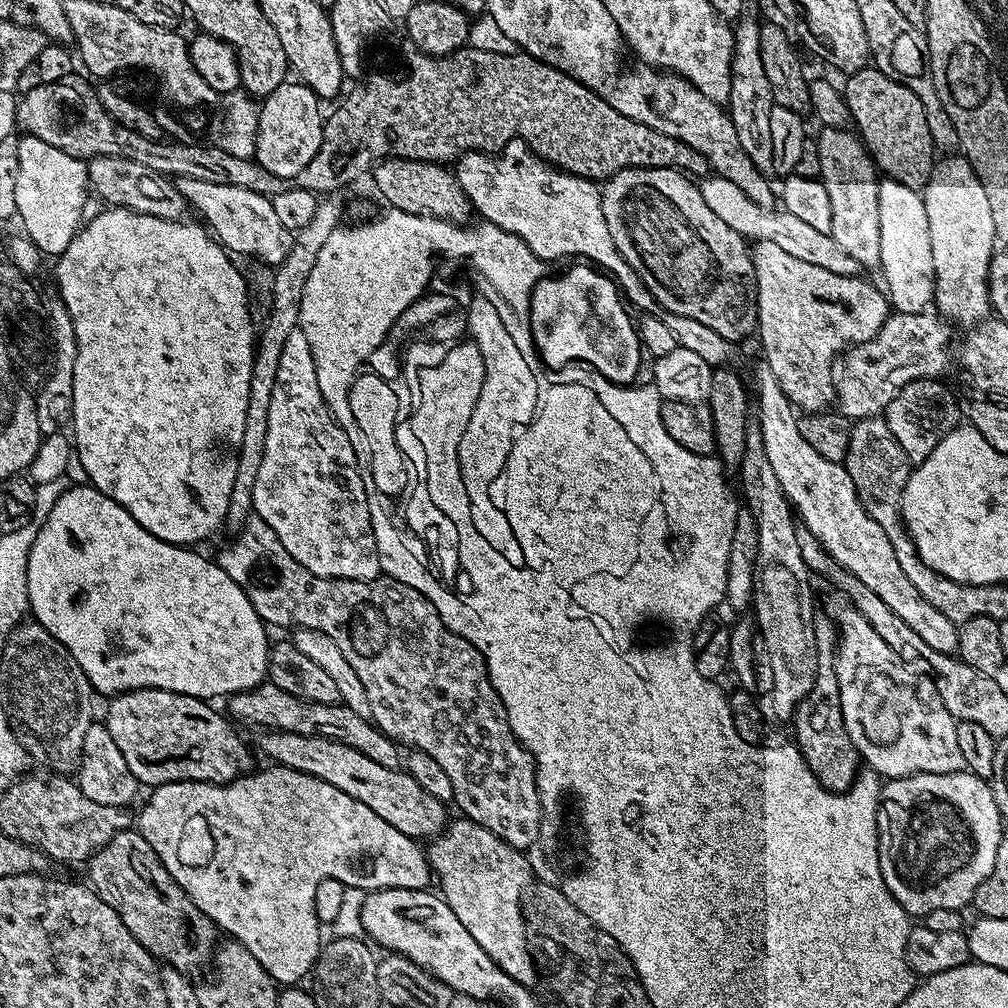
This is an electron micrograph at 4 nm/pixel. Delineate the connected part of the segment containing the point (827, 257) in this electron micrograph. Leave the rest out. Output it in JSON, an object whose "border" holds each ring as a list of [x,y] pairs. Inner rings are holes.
{"border":[[[709,174],[699,181],[698,187],[702,198],[706,200],[706,206],[710,206],[710,210],[714,210],[714,214],[718,214],[718,218],[722,218],[722,222],[726,222],[726,226],[730,226],[730,230],[744,237],[745,241],[774,242],[777,246],[782,246],[786,254],[791,254],[801,262],[811,262],[813,266],[822,266],[822,270],[831,270],[834,274],[854,276],[861,271],[860,263],[850,254],[846,254],[846,250],[842,250],[842,246],[834,242],[831,234],[822,230],[813,230],[808,223],[800,221],[795,214],[762,208],[750,202],[750,198],[746,198],[746,194],[742,194],[742,190],[734,186],[734,182]]]}

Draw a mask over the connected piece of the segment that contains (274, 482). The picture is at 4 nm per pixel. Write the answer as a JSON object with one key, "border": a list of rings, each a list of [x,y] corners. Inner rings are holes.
{"border":[[[299,326],[290,330],[290,335],[286,337],[286,346],[282,346],[282,358],[278,362],[278,378],[274,378],[274,394],[270,398],[270,418],[266,422],[266,454],[262,458],[262,466],[259,467],[258,478],[255,479],[253,486],[252,511],[255,515],[261,516],[266,526],[274,530],[274,534],[278,534],[278,542],[286,546],[290,558],[306,566],[310,574],[335,580],[375,580],[381,575],[380,559],[374,542],[374,530],[370,518],[370,501],[366,498],[360,464],[354,454],[354,444],[350,442],[346,430],[342,430],[342,426],[333,418],[332,411],[328,409],[328,404],[324,401],[322,390],[318,390],[318,370],[314,370],[314,354],[310,354],[306,334],[302,334]]]}

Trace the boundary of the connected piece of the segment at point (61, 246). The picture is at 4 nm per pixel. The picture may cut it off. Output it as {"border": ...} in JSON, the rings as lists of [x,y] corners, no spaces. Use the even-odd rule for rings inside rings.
{"border":[[[27,134],[19,138],[20,145],[14,148],[18,158],[18,186],[14,190],[18,198],[16,216],[24,223],[23,235],[32,241],[37,252],[58,258],[70,246],[82,224],[82,206],[90,197],[88,165],[77,156],[58,150],[58,146],[42,142],[42,138]]]}

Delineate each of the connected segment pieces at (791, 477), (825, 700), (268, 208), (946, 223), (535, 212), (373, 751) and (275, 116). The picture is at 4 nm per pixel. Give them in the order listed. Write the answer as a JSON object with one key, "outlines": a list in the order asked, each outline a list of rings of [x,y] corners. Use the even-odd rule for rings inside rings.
{"outlines":[[[[763,362],[757,364],[754,400],[755,403],[756,400],[760,403],[758,427],[762,434],[766,458],[770,458],[770,466],[774,469],[778,482],[782,482],[782,490],[786,494],[788,503],[803,527],[808,528],[818,538],[824,549],[847,572],[858,578],[858,582],[870,586],[870,590],[874,590],[874,594],[878,594],[878,598],[882,598],[882,602],[886,602],[886,606],[890,606],[890,610],[894,610],[894,614],[898,614],[898,618],[902,618],[902,622],[906,622],[906,626],[910,626],[910,630],[914,630],[920,635],[922,642],[926,642],[926,646],[934,646],[934,650],[939,652],[955,653],[959,646],[957,624],[950,622],[950,618],[946,618],[946,614],[942,614],[936,607],[930,606],[930,602],[926,602],[926,598],[922,598],[922,594],[918,594],[918,590],[912,585],[910,578],[906,578],[902,566],[898,566],[898,557],[894,554],[894,546],[890,546],[890,538],[886,538],[886,530],[882,530],[882,526],[878,526],[878,522],[874,522],[874,518],[870,518],[870,514],[862,506],[862,502],[858,498],[858,490],[854,490],[854,478],[850,478],[843,463],[830,462],[830,458],[822,458],[822,454],[818,454],[818,450],[814,450],[814,446],[810,446],[810,442],[806,442],[806,438],[802,438],[802,430],[798,430],[797,409],[793,408],[791,402],[786,398],[782,386],[778,386],[778,378],[774,378],[770,366]]],[[[828,618],[817,619],[816,648],[820,652],[820,665],[814,686],[801,704],[796,706],[796,714],[790,721],[790,727],[796,731],[794,743],[800,749],[802,758],[818,778],[818,782],[829,792],[846,792],[856,782],[862,768],[862,761],[856,752],[850,734],[846,732],[846,722],[840,709],[840,691],[834,664],[834,645],[838,633],[835,623]]],[[[186,176],[175,177],[174,183],[189,209],[204,215],[203,223],[229,253],[273,266],[281,264],[286,254],[290,254],[294,234],[282,226],[269,197],[242,186],[221,186],[218,182],[205,182]]],[[[948,154],[940,159],[935,161],[931,176],[922,189],[924,205],[926,206],[926,218],[929,219],[931,253],[933,255],[935,268],[935,294],[933,296],[933,303],[939,315],[951,323],[955,324],[956,322],[962,325],[962,328],[975,327],[981,321],[987,319],[991,313],[991,300],[989,298],[988,286],[989,266],[992,264],[992,258],[995,255],[998,242],[996,231],[994,230],[994,217],[991,216],[991,205],[987,199],[986,190],[983,189],[982,182],[978,180],[978,176],[974,172],[973,167],[970,166],[968,160],[960,154]]],[[[511,140],[506,142],[504,149],[498,152],[493,152],[491,154],[486,152],[467,152],[466,155],[460,157],[459,160],[455,161],[454,171],[456,174],[456,181],[458,186],[462,186],[462,190],[466,194],[466,198],[470,198],[473,209],[478,213],[479,219],[481,221],[488,221],[493,223],[494,226],[501,227],[504,231],[509,231],[510,234],[517,235],[518,238],[522,240],[537,255],[537,257],[543,262],[549,262],[549,260],[560,260],[563,256],[578,256],[574,258],[583,258],[585,261],[591,262],[597,269],[603,270],[608,276],[615,281],[618,285],[619,291],[622,293],[623,299],[627,301],[629,305],[633,308],[637,308],[637,313],[647,314],[650,316],[660,316],[662,322],[666,322],[666,327],[674,333],[674,338],[676,339],[677,345],[679,347],[690,350],[693,354],[698,354],[701,358],[705,360],[707,364],[713,366],[724,366],[729,363],[728,360],[732,356],[732,348],[734,348],[733,341],[722,338],[722,334],[716,333],[714,330],[710,330],[710,326],[702,326],[702,322],[694,322],[694,318],[686,318],[685,316],[679,316],[673,312],[666,312],[658,303],[655,298],[650,294],[650,290],[646,290],[646,286],[642,282],[642,278],[638,278],[638,274],[633,270],[630,265],[625,262],[622,258],[622,254],[618,254],[618,246],[614,246],[614,238],[610,238],[610,229],[606,227],[606,218],[602,214],[602,198],[600,197],[601,185],[594,180],[587,180],[581,176],[575,176],[569,172],[562,171],[561,168],[556,168],[553,164],[547,164],[544,159],[540,156],[536,156],[532,153],[532,149],[528,147],[528,144],[524,140]]],[[[265,682],[257,688],[251,688],[245,692],[235,692],[233,696],[227,697],[226,704],[228,704],[227,715],[241,725],[243,725],[242,723],[253,724],[254,727],[260,728],[259,730],[330,738],[342,742],[346,746],[354,746],[354,750],[366,754],[366,758],[371,758],[381,766],[401,767],[401,745],[381,732],[371,720],[354,714],[354,710],[350,710],[343,702],[311,704],[305,700],[294,698],[294,694],[286,694],[286,690],[278,690],[278,686],[274,686],[271,682]]],[[[299,82],[280,84],[269,96],[263,97],[259,105],[256,163],[283,180],[291,180],[298,170],[310,166],[314,154],[318,154],[318,146],[322,146],[325,117],[322,112],[320,116],[320,107],[320,97]]]]}

